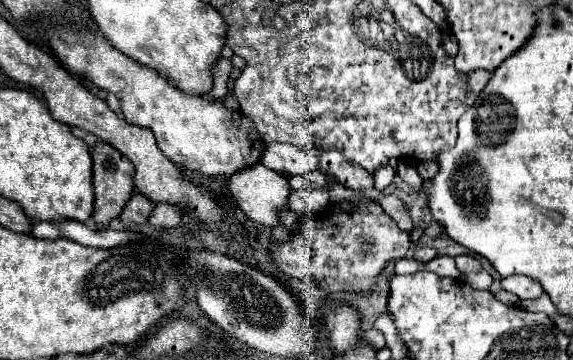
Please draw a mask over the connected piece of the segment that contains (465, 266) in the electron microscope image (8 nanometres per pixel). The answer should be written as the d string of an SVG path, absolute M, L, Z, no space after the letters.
M462 255L462 257L458 257L456 261L458 261L456 267L458 267L458 271L462 271L462 273L470 273L470 271L480 271L480 269L482 269L480 261L478 261L476 257L472 257L472 255Z

